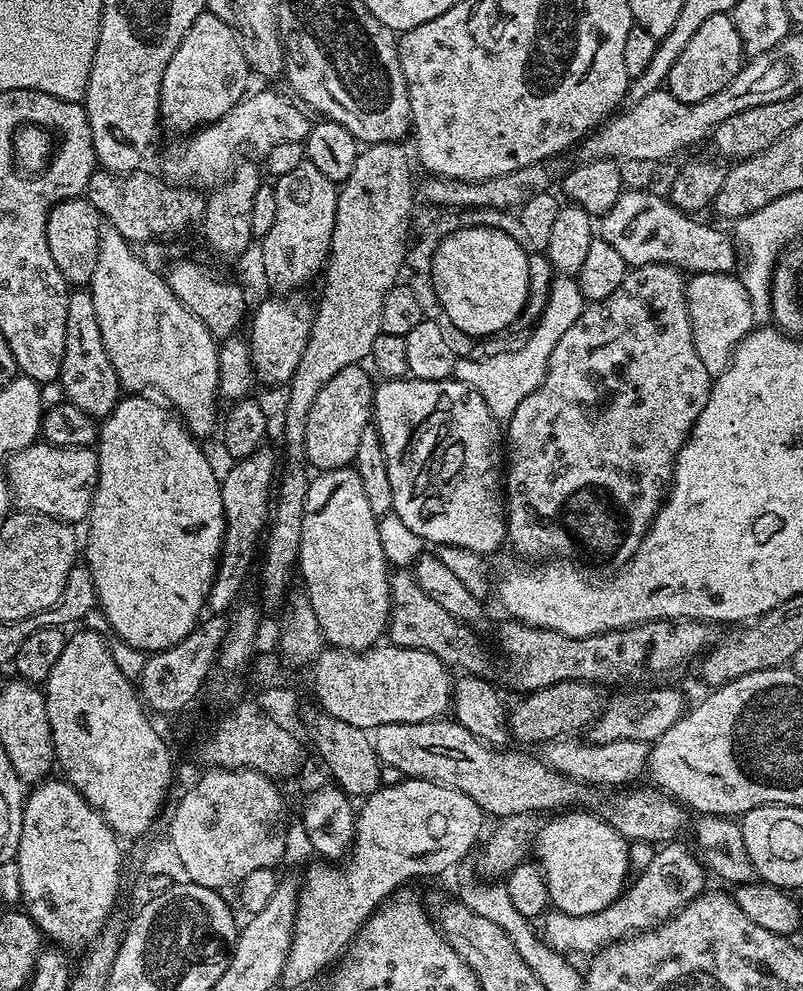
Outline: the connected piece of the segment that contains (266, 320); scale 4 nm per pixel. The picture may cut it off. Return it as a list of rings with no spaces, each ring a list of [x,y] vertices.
[[[296,294],[291,297],[292,308],[290,305],[287,304],[286,301],[284,301],[287,300],[284,298],[272,298],[276,300],[264,300],[260,304],[260,309],[258,309],[256,313],[254,313],[255,311],[251,313],[250,324],[252,320],[252,340],[250,339],[250,355],[252,358],[252,371],[254,373],[255,379],[259,381],[259,383],[261,380],[261,382],[264,383],[265,386],[268,388],[276,388],[279,386],[279,384],[280,387],[287,386],[287,384],[289,384],[290,381],[292,381],[292,375],[294,374],[294,370],[298,370],[298,362],[302,362],[302,350],[306,350],[306,342],[308,341],[308,335],[310,334],[310,330],[312,329],[312,318],[314,315],[313,305],[311,303],[308,305],[302,297],[303,295],[300,294]]]

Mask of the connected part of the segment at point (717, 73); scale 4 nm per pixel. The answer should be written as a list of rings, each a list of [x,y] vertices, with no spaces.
[[[715,12],[694,30],[694,38],[686,42],[686,50],[678,54],[678,60],[670,66],[666,81],[666,91],[674,94],[678,102],[702,102],[702,98],[710,98],[710,94],[718,94],[734,74],[742,67],[744,47],[740,41],[738,30],[734,26],[731,15],[727,12]]]

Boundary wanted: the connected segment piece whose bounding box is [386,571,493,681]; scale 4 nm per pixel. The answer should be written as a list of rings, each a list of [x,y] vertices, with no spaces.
[[[393,571],[390,576],[390,594],[392,595],[392,609],[388,611],[386,636],[397,648],[413,648],[426,650],[448,665],[449,669],[462,669],[469,676],[479,676],[483,680],[491,681],[492,656],[480,645],[475,636],[473,625],[463,624],[458,618],[446,614],[430,594],[426,594],[416,582],[411,571]]]

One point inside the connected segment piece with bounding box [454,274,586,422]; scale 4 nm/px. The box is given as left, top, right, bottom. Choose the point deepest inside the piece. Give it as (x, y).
(503, 379)

